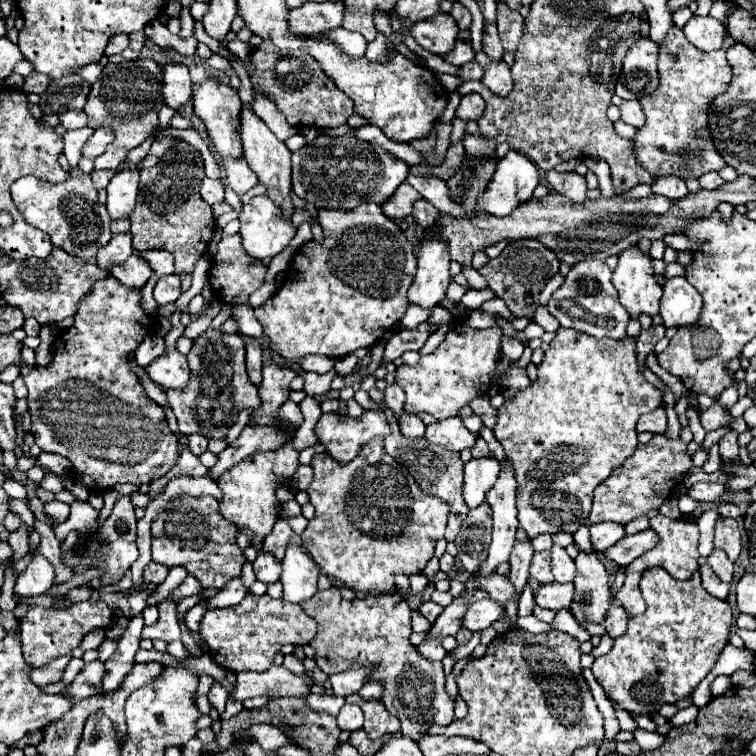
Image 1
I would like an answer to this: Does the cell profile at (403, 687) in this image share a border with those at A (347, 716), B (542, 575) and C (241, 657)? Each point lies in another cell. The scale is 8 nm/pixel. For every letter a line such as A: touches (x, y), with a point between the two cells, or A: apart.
A: apart
B: apart
C: touches (313, 618)

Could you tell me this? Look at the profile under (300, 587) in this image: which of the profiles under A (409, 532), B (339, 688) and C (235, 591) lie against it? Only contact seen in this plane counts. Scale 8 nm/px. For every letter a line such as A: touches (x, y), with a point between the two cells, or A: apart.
A: touches (310, 555)
B: apart
C: apart

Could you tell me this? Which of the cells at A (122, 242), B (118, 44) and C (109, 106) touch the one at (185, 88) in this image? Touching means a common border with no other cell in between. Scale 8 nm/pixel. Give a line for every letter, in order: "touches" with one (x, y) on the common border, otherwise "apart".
A: apart
B: apart
C: touches (163, 85)

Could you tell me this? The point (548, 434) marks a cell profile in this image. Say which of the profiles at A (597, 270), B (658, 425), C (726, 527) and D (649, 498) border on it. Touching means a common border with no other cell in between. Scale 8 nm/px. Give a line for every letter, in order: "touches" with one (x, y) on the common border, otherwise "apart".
A: touches (592, 334)
B: touches (644, 414)
C: apart
D: touches (606, 478)

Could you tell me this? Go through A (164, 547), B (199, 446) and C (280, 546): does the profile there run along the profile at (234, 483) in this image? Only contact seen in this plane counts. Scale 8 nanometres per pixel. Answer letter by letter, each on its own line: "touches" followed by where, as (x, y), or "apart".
A: touches (226, 518)
B: apart
C: touches (270, 532)

